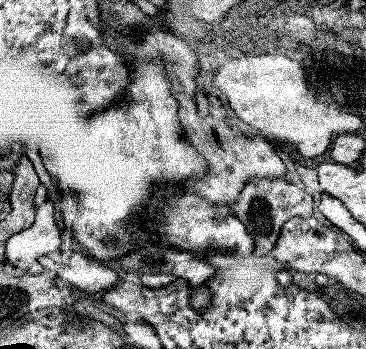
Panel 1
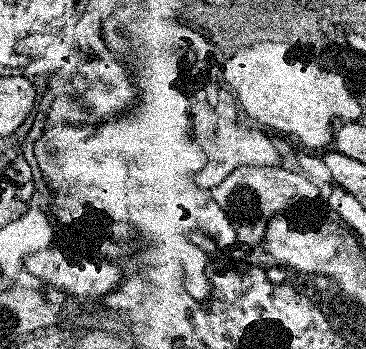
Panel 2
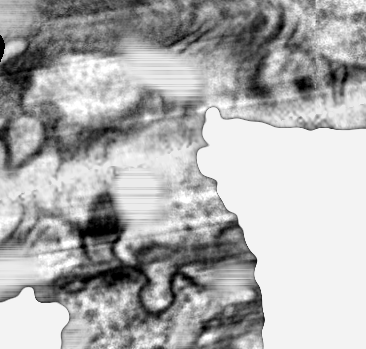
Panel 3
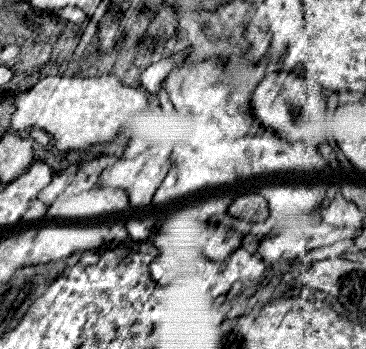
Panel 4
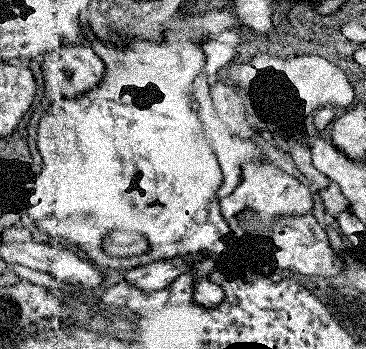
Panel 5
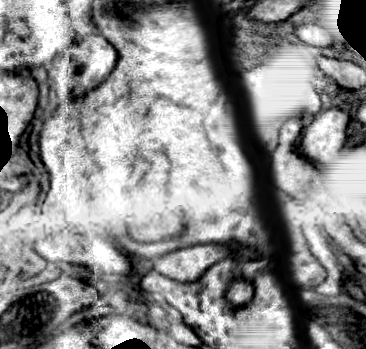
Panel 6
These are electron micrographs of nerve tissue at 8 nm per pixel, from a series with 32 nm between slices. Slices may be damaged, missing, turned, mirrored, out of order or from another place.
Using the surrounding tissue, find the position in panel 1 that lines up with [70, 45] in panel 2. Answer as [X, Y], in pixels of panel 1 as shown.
[60, 35]

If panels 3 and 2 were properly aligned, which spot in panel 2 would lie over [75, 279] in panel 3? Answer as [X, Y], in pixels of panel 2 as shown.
[273, 267]

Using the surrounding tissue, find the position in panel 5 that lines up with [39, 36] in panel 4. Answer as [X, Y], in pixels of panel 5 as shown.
[324, 15]

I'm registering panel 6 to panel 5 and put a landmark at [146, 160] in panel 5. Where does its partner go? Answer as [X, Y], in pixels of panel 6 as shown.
[159, 153]

